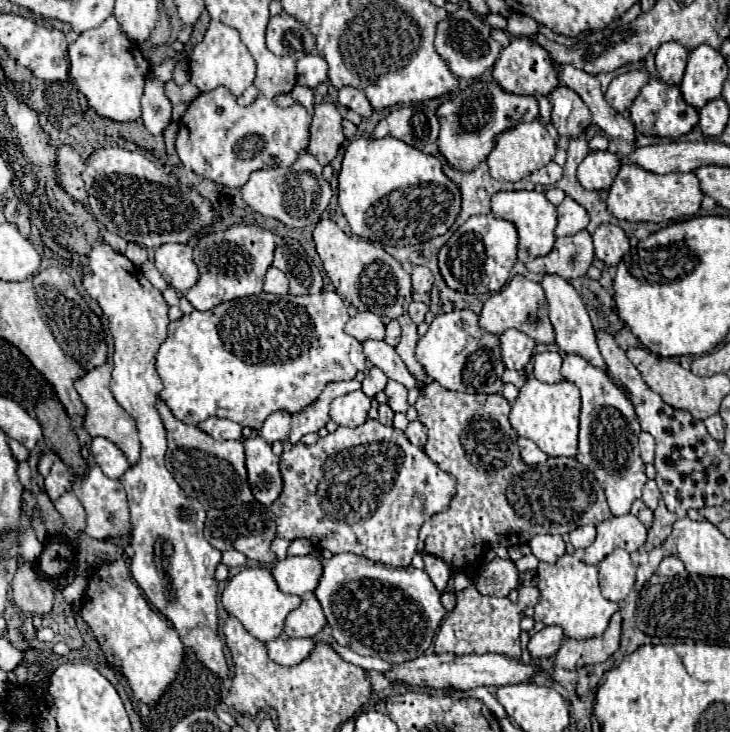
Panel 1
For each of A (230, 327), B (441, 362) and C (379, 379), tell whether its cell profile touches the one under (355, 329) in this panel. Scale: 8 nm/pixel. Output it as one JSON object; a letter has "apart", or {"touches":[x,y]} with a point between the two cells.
{"A":{"touches":[350,334]},"B":"apart","C":"apart"}

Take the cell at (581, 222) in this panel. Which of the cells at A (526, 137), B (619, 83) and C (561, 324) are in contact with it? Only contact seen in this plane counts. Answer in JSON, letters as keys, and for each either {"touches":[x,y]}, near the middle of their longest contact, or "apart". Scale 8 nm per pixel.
{"A":"apart","B":"apart","C":"apart"}

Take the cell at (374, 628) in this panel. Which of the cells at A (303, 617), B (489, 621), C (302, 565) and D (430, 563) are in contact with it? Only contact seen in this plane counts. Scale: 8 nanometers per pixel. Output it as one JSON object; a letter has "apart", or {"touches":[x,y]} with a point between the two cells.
{"A":{"touches":[321,607]},"B":{"touches":[438,628]},"C":{"touches":[320,575]},"D":{"touches":[431,580]}}

